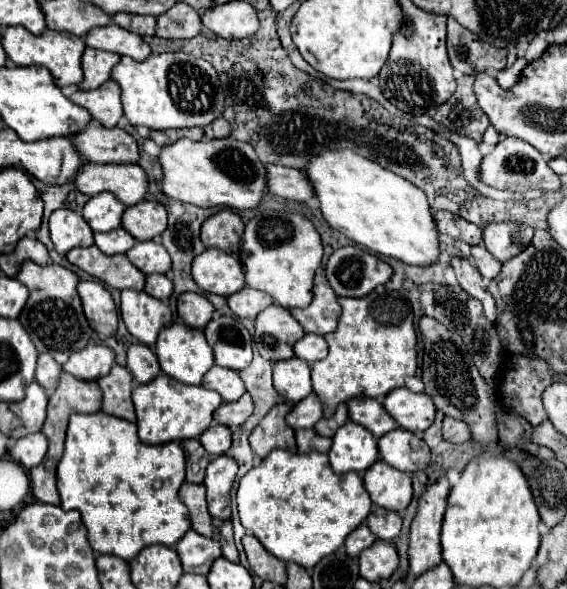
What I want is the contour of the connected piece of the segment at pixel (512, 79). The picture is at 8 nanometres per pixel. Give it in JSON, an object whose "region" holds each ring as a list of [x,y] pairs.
{"region":[[[519,58],[516,61],[511,67],[500,70],[496,76],[499,86],[504,90],[512,88],[517,83],[522,70],[528,65],[524,58]]]}

